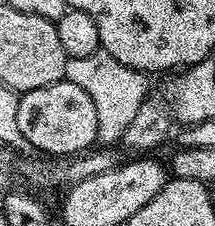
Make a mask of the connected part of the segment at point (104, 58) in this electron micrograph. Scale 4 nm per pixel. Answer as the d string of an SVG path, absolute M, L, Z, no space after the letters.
M98 52L94 55L85 55L82 59L68 58L64 80L78 83L90 99L94 99L94 111L98 111L98 131L95 144L100 147L112 147L123 142L126 127L130 127L134 115L142 107L142 103L150 95L148 89L149 74L139 73L134 67L126 67L126 63L118 63L114 55Z

